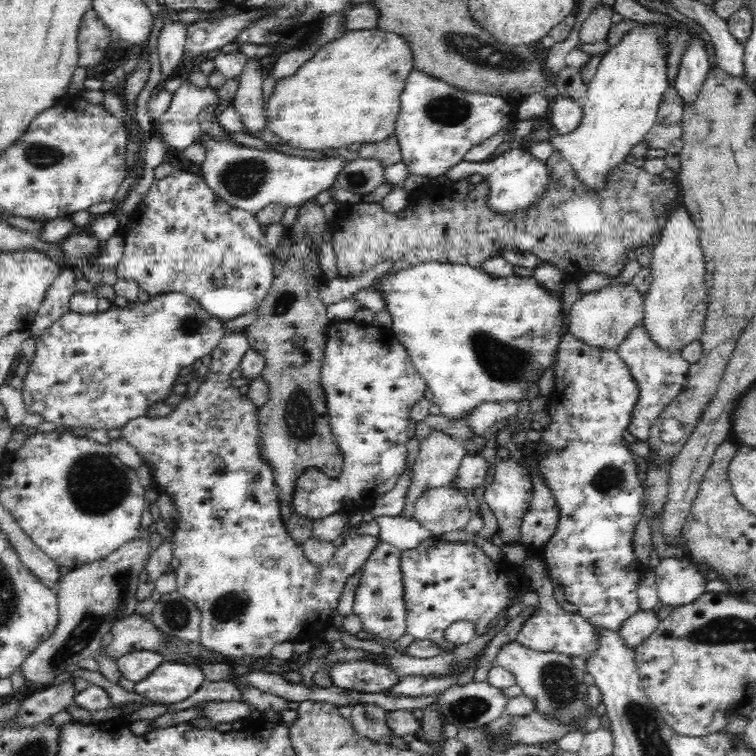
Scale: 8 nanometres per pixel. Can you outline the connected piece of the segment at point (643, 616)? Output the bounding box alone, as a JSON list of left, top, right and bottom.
[619,610,660,649]

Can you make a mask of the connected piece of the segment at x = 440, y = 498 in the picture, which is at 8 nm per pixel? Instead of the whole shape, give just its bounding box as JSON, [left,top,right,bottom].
[414,486,473,538]

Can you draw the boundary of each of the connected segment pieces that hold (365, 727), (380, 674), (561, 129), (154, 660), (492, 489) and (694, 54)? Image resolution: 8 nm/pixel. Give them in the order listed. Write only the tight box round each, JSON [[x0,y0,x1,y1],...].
[[348,702,398,746],[327,660,398,693],[546,95,583,134],[116,650,165,683],[484,461,533,544],[675,29,710,105]]

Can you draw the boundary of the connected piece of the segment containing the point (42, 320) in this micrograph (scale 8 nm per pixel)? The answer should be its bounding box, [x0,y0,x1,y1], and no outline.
[28,269,76,336]

